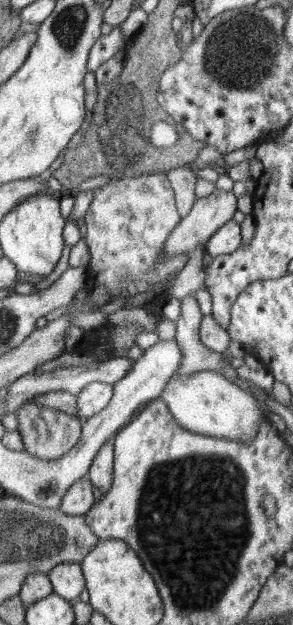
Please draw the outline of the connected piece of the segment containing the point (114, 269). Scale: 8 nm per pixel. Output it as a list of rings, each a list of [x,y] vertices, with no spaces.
[[[163,173],[150,174],[149,176],[141,177],[116,177],[116,181],[112,179],[110,183],[101,187],[96,187],[93,190],[93,200],[85,213],[84,218],[80,221],[83,230],[83,239],[87,243],[91,257],[89,258],[89,265],[86,267],[88,273],[88,281],[86,281],[86,283],[88,284],[88,287],[103,287],[103,289],[107,289],[107,293],[109,293],[109,297],[111,297],[109,298],[109,301],[112,299],[115,299],[115,301],[117,301],[117,299],[123,299],[125,309],[139,306],[139,301],[135,301],[135,297],[137,297],[137,295],[143,295],[143,293],[147,293],[147,295],[149,295],[151,291],[155,291],[155,287],[157,287],[157,285],[161,285],[161,287],[163,287],[163,283],[165,283],[165,281],[170,283],[167,285],[167,287],[170,287],[173,283],[173,279],[175,279],[177,274],[184,268],[184,265],[188,262],[189,258],[189,256],[185,254],[177,254],[177,256],[171,256],[171,258],[163,256],[165,243],[168,242],[168,239],[171,237],[172,232],[176,230],[176,227],[179,225],[181,219],[181,214],[178,212],[176,206],[174,189],[172,188],[167,175]]]

